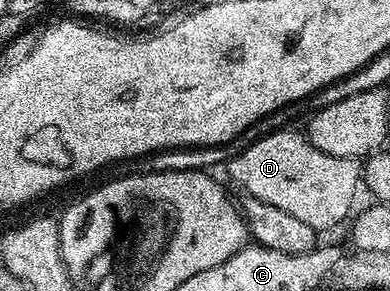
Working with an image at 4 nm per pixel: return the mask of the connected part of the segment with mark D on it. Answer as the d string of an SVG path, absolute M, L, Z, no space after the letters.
M294 127L277 129L234 155L230 177L246 197L272 203L272 207L288 211L288 215L301 219L316 231L330 229L351 216L350 208L358 197L358 189L360 193L362 181L362 165L355 158L318 151L305 132L297 133Z

